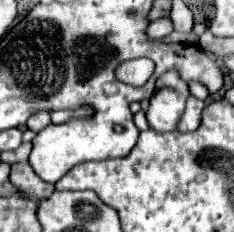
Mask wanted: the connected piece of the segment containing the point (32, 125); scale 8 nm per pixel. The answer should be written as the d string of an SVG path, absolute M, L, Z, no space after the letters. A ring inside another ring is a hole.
M36 112L28 118L26 126L32 130L32 132L40 132L42 128L46 128L50 124L50 114L48 112Z

